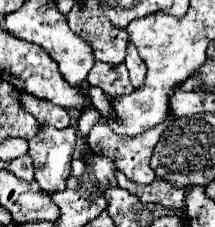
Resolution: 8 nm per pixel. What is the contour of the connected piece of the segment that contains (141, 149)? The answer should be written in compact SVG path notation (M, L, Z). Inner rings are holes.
M169 114L167 116L167 120L163 122L163 124L159 124L157 128L151 128L151 130L147 130L147 132L143 132L143 134L139 134L139 136L135 136L135 138L129 138L129 136L119 136L119 134L115 134L105 122L99 122L99 124L95 124L93 128L91 128L91 132L89 132L89 136L87 136L87 142L89 142L89 146L91 146L91 150L99 156L107 156L107 158L111 158L113 162L115 162L115 166L129 178L129 180L133 180L133 182L139 182L139 184L151 184L153 180L155 180L155 172L151 170L151 166L149 166L149 160L151 160L151 152L153 152L153 148L155 148L155 144L159 142L159 136L161 136L161 132L165 130L165 126L167 126L167 122L169 120L173 120L173 116Z

